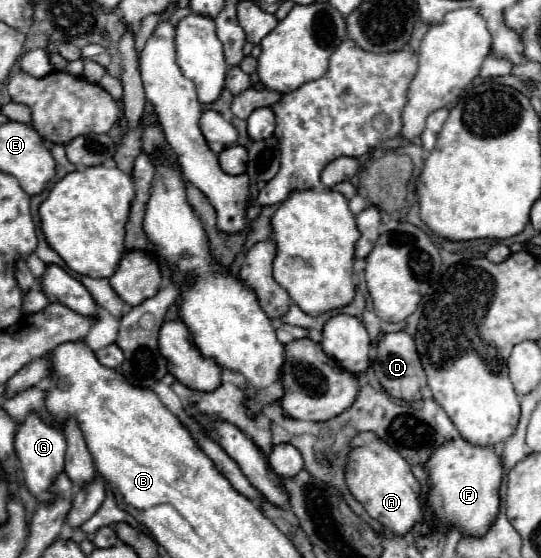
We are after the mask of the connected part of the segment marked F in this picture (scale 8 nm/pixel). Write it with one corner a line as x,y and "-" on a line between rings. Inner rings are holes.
464,438
440,444
424,466
430,478
430,492
426,496
428,508
434,514
436,528
456,528
462,536
482,538
500,510
500,482
504,474
502,454
494,446
472,446

